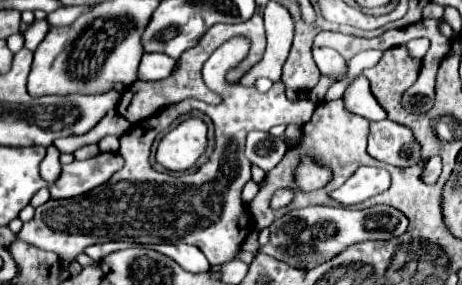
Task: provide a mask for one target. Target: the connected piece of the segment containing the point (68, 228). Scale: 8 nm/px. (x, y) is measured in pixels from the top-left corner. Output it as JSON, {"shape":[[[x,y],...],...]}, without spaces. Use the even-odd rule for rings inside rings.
{"shape":[[[235,36],[223,42],[203,66],[203,80],[213,92],[221,94],[221,104],[211,105],[189,98],[173,108],[157,112],[145,122],[135,124],[119,138],[119,154],[125,158],[123,170],[87,194],[45,202],[37,208],[35,218],[23,224],[17,238],[41,250],[55,252],[67,262],[73,262],[87,246],[111,240],[127,240],[135,244],[193,244],[201,248],[213,266],[233,260],[249,230],[255,228],[249,208],[241,200],[241,190],[245,182],[251,180],[251,162],[243,152],[247,132],[267,132],[275,124],[303,126],[317,106],[311,100],[287,100],[285,86],[281,82],[273,84],[273,88],[265,94],[257,92],[255,88],[229,86],[225,82],[227,72],[235,68],[235,60],[245,60],[247,54],[249,40],[245,36]],[[192,110],[205,112],[215,127],[215,150],[201,166],[201,180],[179,180],[179,176],[155,172],[149,166],[149,148],[155,136],[169,128],[175,119]]]}

